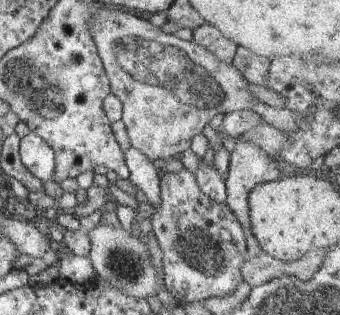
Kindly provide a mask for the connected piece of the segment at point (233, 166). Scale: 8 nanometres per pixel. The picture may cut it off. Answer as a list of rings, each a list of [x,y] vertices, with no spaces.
[[[244,135],[236,138],[235,148],[231,152],[228,176],[225,179],[225,185],[227,188],[226,203],[232,209],[232,212],[238,217],[238,220],[242,225],[247,244],[248,258],[252,258],[253,256],[258,256],[261,253],[262,248],[260,248],[259,242],[256,240],[254,233],[251,231],[248,202],[250,191],[253,188],[256,188],[256,185],[265,183],[266,181],[276,181],[278,178],[282,177],[282,174],[275,163],[275,159],[269,157],[267,152],[264,152],[252,141],[243,139],[242,136]]]

